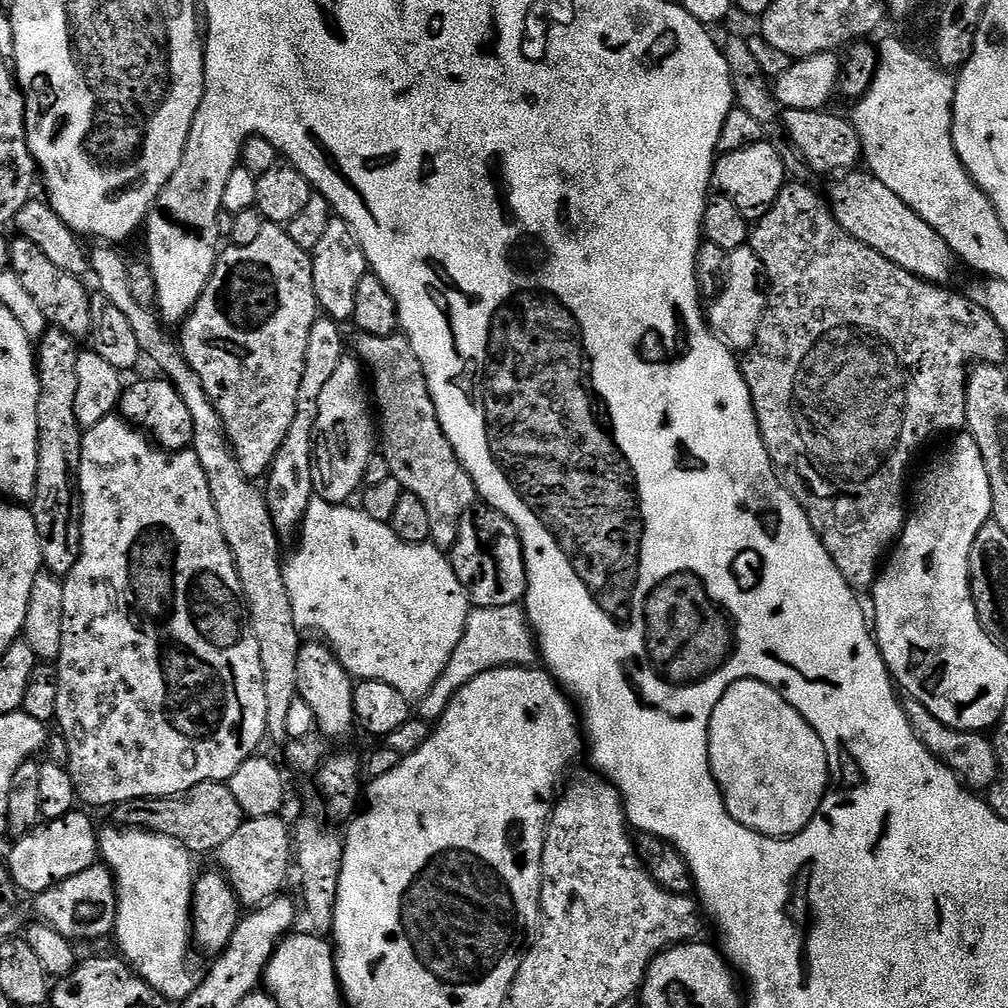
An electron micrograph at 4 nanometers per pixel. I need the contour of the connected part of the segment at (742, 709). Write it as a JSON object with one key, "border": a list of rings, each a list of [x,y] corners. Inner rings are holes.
{"border":[[[758,679],[732,683],[714,708],[708,727],[708,761],[730,816],[766,837],[798,835],[813,820],[828,791],[829,758],[822,738],[773,687]]]}

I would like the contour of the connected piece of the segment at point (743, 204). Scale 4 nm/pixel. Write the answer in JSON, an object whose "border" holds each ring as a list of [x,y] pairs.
{"border":[[[761,142],[754,146],[746,146],[746,150],[734,150],[717,155],[712,166],[714,188],[719,195],[730,198],[734,206],[750,222],[764,217],[774,206],[778,194],[784,189],[786,173],[780,157],[780,149],[774,143]]]}

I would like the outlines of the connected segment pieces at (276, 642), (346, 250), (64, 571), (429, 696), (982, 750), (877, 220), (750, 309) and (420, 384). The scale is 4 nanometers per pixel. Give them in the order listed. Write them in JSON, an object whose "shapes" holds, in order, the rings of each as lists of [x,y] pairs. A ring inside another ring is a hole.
{"shapes":[[[[96,246],[90,252],[90,272],[96,275],[96,284],[99,295],[105,296],[118,310],[122,310],[126,322],[134,329],[138,337],[138,346],[145,357],[148,356],[161,368],[168,383],[175,386],[182,402],[186,402],[186,410],[190,410],[190,422],[192,423],[191,451],[198,454],[198,462],[202,462],[202,470],[206,470],[206,482],[210,482],[210,498],[214,498],[214,510],[218,510],[218,526],[222,526],[222,534],[226,538],[226,546],[230,546],[230,554],[236,563],[238,570],[238,582],[242,582],[242,594],[244,603],[248,606],[248,622],[252,625],[254,638],[258,638],[258,650],[262,654],[262,670],[264,671],[264,685],[266,686],[266,722],[268,723],[268,736],[271,739],[288,740],[286,734],[286,717],[290,710],[290,702],[298,699],[296,687],[298,686],[298,654],[302,647],[301,628],[294,622],[294,610],[290,606],[290,594],[286,594],[286,582],[284,581],[284,564],[282,556],[280,560],[281,537],[276,535],[276,528],[268,513],[268,503],[264,500],[263,491],[255,488],[253,481],[238,466],[236,456],[232,452],[232,445],[228,442],[228,435],[224,433],[224,423],[214,406],[214,402],[206,394],[198,374],[188,365],[188,359],[180,350],[180,345],[175,339],[160,333],[161,325],[158,316],[152,308],[143,308],[134,302],[134,294],[130,294],[130,278],[128,277],[129,261],[124,261],[120,252],[111,252],[111,247]]],[[[333,218],[330,226],[326,226],[318,246],[314,246],[310,255],[312,257],[314,294],[319,311],[330,320],[351,321],[354,314],[354,294],[358,291],[358,282],[362,282],[362,278],[369,275],[370,272],[368,259],[358,238],[354,238],[347,222]]],[[[52,326],[39,337],[36,353],[36,373],[40,379],[40,397],[38,398],[38,474],[36,489],[30,501],[30,511],[34,526],[38,526],[40,559],[43,567],[54,576],[61,578],[70,574],[80,557],[80,522],[78,519],[78,488],[74,483],[74,474],[80,471],[80,437],[82,429],[74,414],[74,398],[78,390],[78,358],[81,349],[76,348],[77,341],[67,336],[62,329]]],[[[520,604],[494,606],[493,608],[473,607],[468,614],[466,630],[446,662],[446,670],[434,682],[434,686],[418,701],[418,716],[421,720],[439,722],[444,719],[446,710],[458,690],[466,686],[478,674],[486,674],[495,668],[526,668],[538,660],[538,641],[528,623],[528,613]]],[[[911,698],[905,699],[902,707],[922,746],[926,746],[930,754],[934,754],[950,771],[956,773],[967,787],[973,790],[987,790],[992,787],[992,783],[1000,776],[1000,763],[996,757],[995,743],[989,737],[987,740],[984,732],[967,732],[946,726],[938,722],[938,718],[934,718],[930,710],[922,706],[922,702]]],[[[856,170],[845,175],[829,192],[826,199],[832,209],[832,217],[858,242],[870,246],[870,250],[878,250],[882,258],[890,258],[902,270],[914,274],[918,278],[928,280],[931,284],[941,286],[949,283],[952,276],[952,264],[954,257],[950,246],[942,242],[942,238],[894,190],[882,186],[878,178],[863,171]],[[864,175],[864,176],[863,176]]],[[[745,246],[728,253],[728,270],[722,281],[722,287],[709,304],[712,305],[707,305],[706,319],[712,333],[727,348],[733,350],[751,348],[758,334],[758,326],[764,317],[764,311],[768,309],[764,267],[752,247]]],[[[360,334],[357,337],[354,352],[370,377],[370,392],[374,397],[375,411],[378,413],[378,440],[382,445],[382,455],[390,466],[390,476],[403,486],[405,492],[414,494],[414,498],[420,499],[422,506],[426,506],[426,511],[430,513],[431,543],[441,550],[450,550],[458,538],[460,519],[477,503],[478,497],[474,482],[467,470],[460,464],[460,460],[454,454],[442,430],[424,371],[407,336],[403,334],[394,336]]]]}

